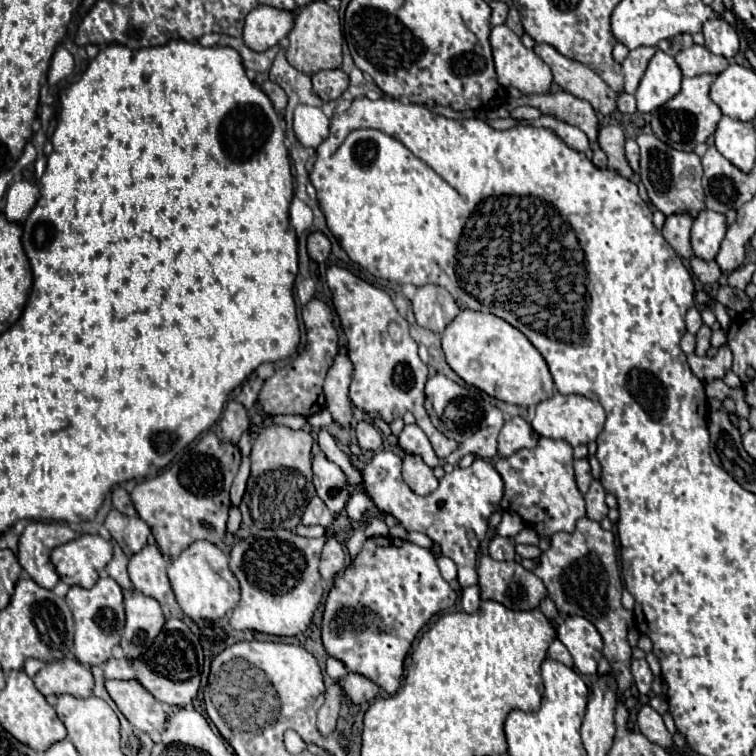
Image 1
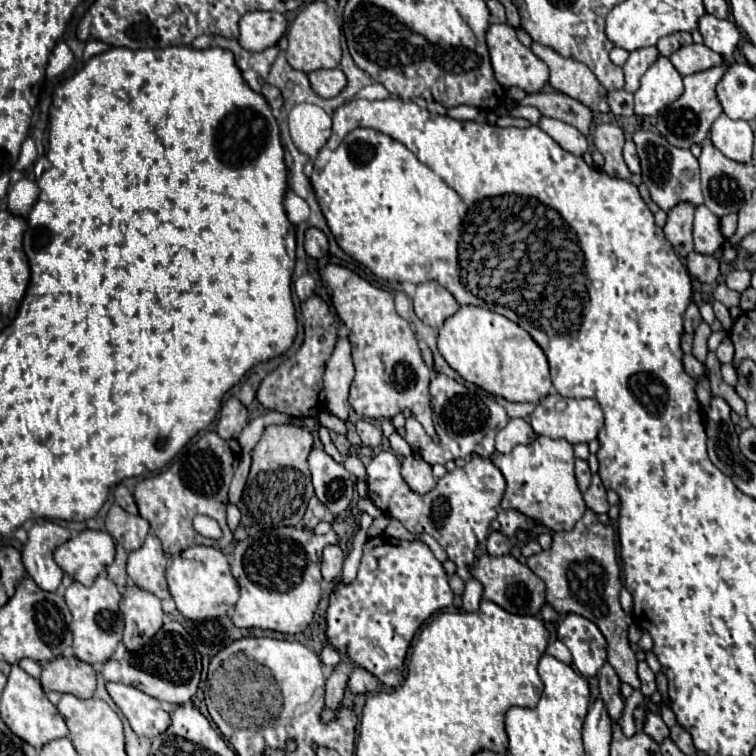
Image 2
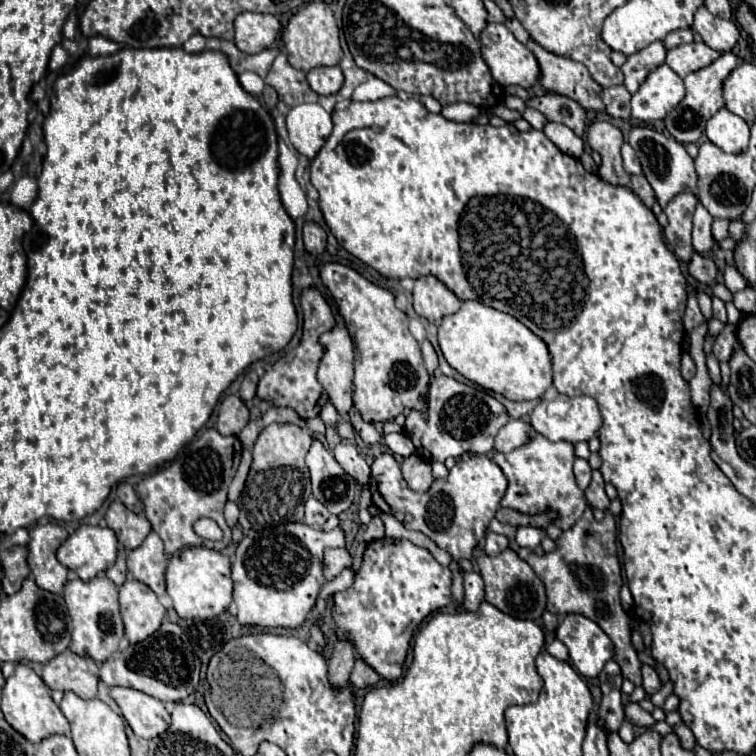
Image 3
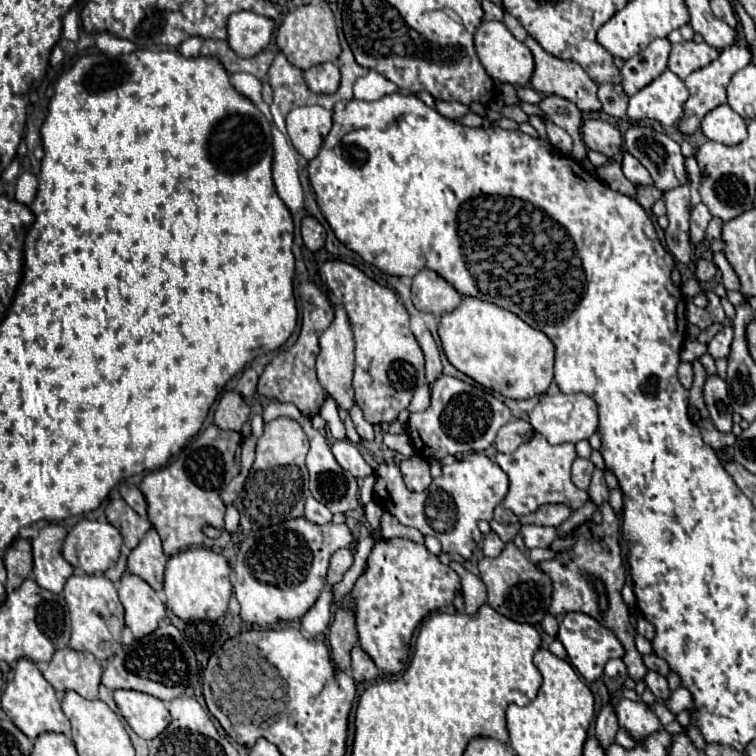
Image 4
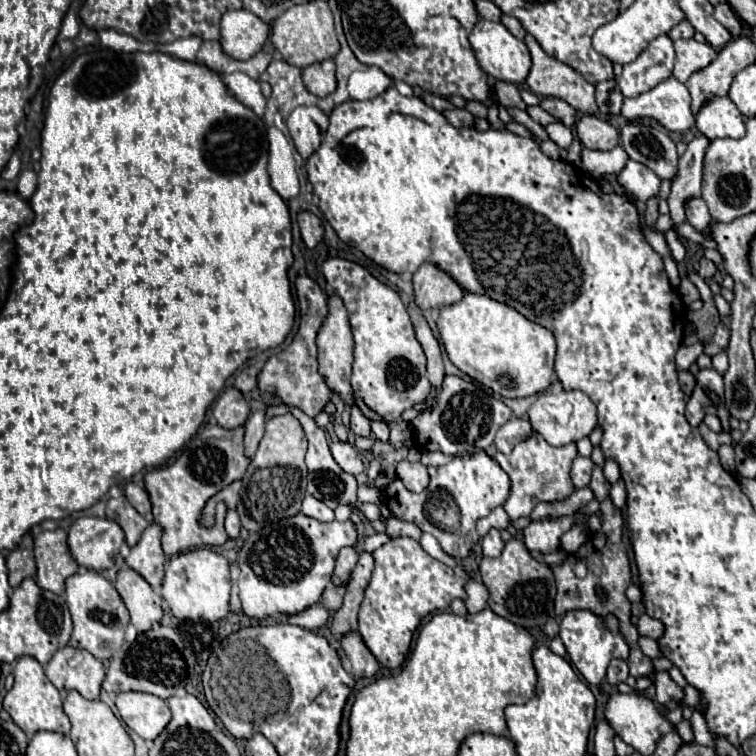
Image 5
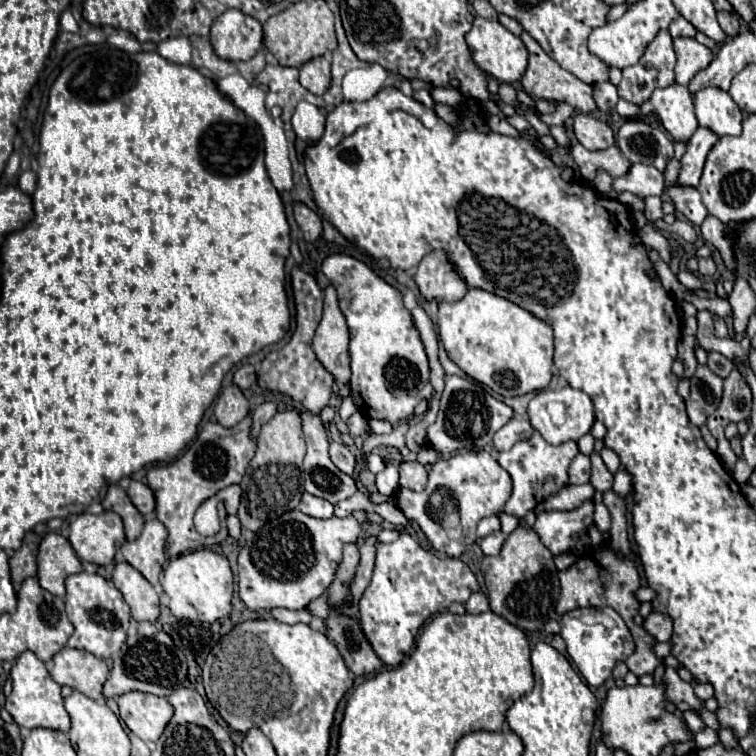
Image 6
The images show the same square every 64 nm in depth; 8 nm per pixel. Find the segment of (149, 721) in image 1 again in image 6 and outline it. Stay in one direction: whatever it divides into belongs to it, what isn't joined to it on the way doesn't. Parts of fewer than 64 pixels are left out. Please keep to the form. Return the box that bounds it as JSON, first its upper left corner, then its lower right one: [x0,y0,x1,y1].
[116,692,174,742]

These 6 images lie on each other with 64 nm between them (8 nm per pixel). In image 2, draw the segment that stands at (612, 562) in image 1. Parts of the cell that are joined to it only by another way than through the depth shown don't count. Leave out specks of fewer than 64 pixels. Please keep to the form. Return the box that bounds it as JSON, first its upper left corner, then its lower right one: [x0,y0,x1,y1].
[526,510,640,688]

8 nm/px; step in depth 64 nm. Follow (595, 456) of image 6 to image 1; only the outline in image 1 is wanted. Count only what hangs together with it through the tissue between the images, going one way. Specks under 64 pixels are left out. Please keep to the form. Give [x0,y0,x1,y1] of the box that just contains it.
[584,480,608,522]

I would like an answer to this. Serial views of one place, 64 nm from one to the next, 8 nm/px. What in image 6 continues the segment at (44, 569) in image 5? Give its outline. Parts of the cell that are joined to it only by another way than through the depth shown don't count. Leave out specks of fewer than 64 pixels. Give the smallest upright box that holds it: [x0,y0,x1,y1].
[38,534,82,598]

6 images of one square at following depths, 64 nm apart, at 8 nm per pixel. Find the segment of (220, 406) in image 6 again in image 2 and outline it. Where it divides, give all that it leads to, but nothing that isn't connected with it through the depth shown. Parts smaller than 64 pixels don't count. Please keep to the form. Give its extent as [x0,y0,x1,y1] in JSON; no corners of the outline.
[216,396,248,440]

